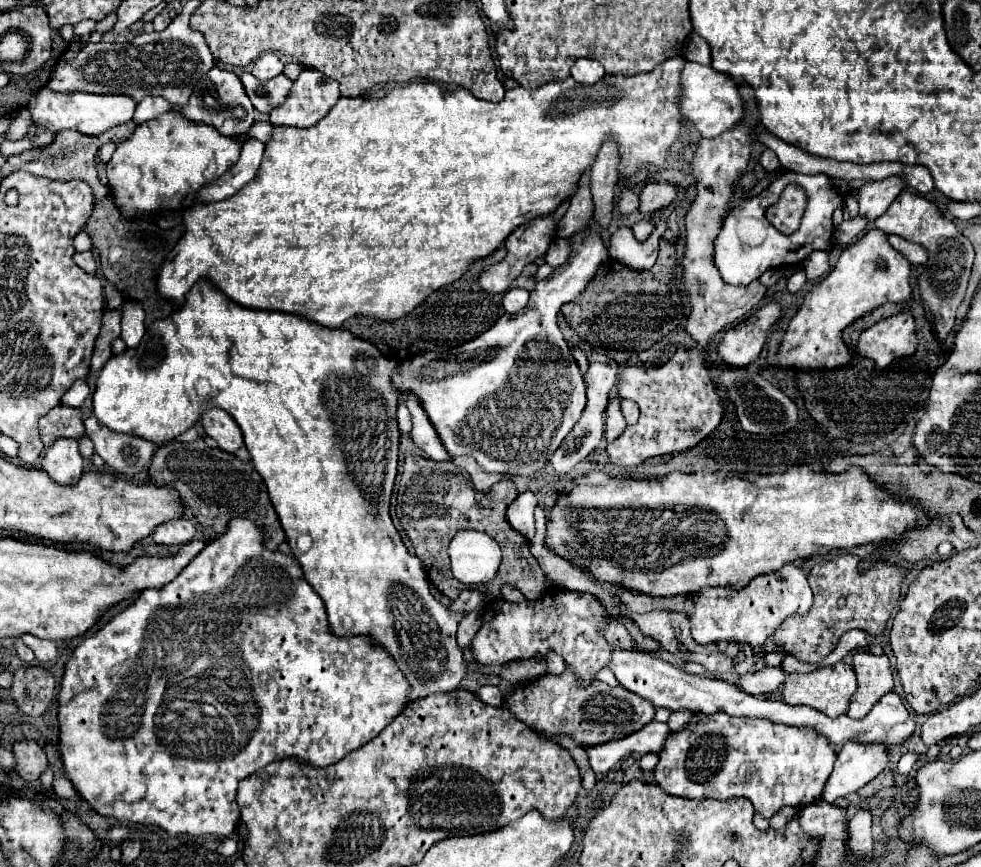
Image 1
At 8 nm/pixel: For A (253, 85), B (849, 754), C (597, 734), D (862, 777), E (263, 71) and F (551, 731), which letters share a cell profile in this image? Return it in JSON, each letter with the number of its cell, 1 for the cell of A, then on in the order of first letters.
{"A":1,"B":2,"C":3,"D":2,"E":4,"F":3}

